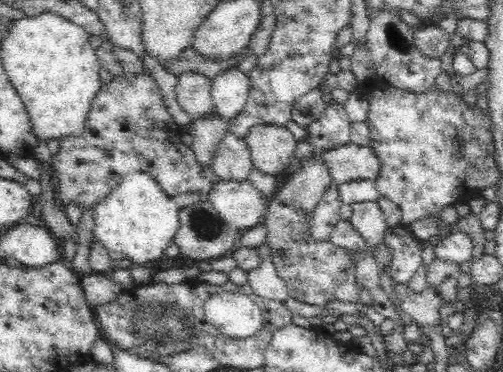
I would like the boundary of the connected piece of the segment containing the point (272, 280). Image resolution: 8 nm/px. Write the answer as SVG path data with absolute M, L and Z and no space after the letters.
M262 244L256 252L259 256L259 266L248 273L247 284L257 296L265 300L284 303L289 296L288 290L271 263L269 249Z

